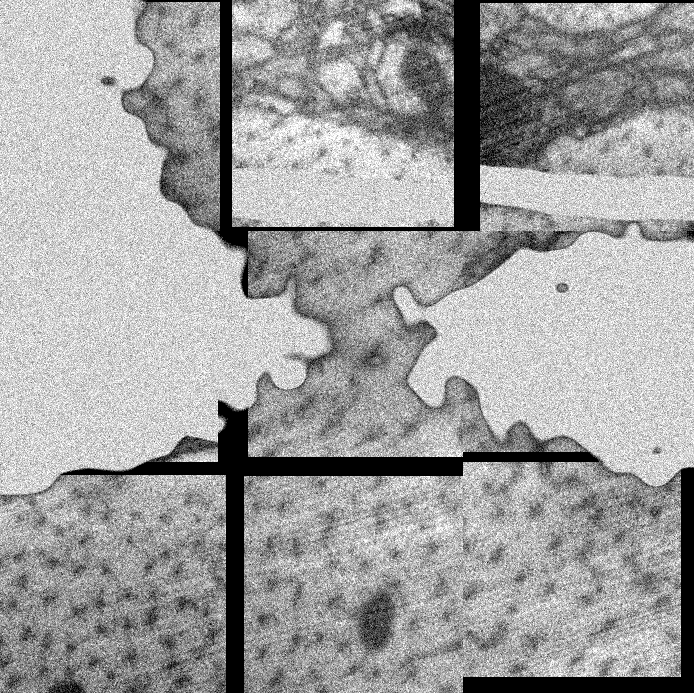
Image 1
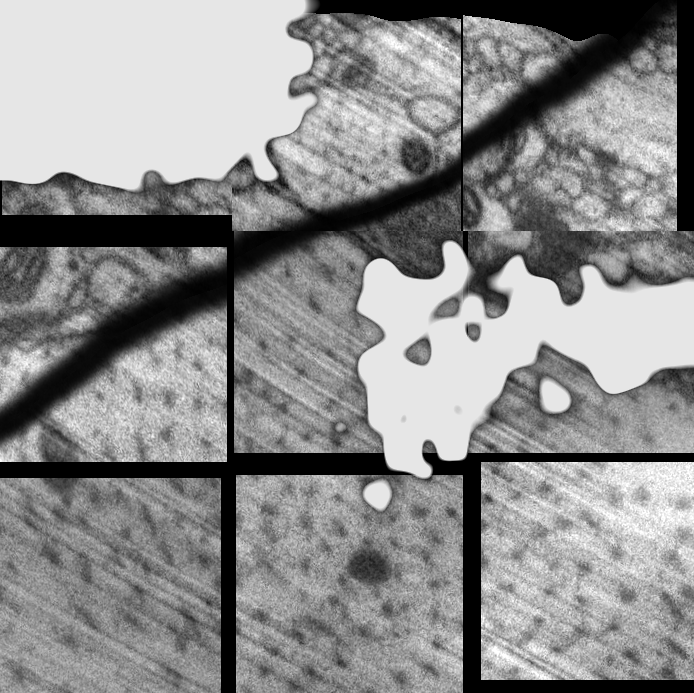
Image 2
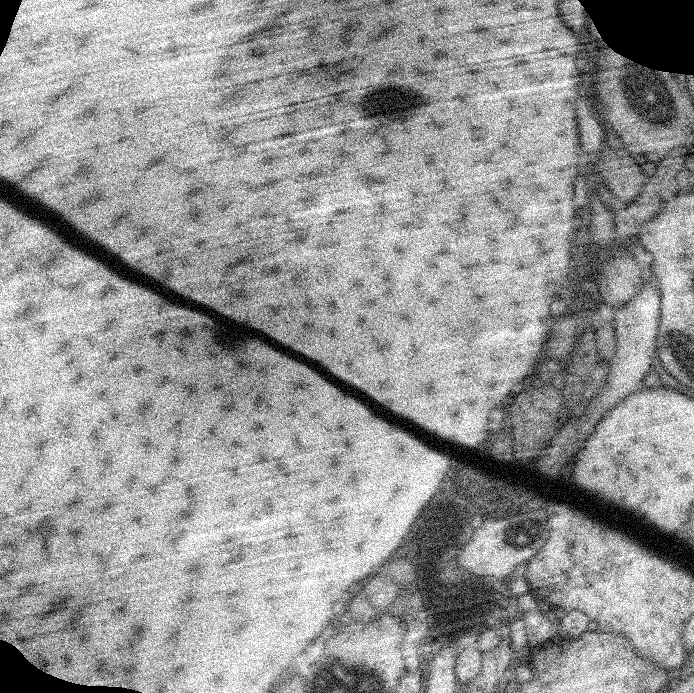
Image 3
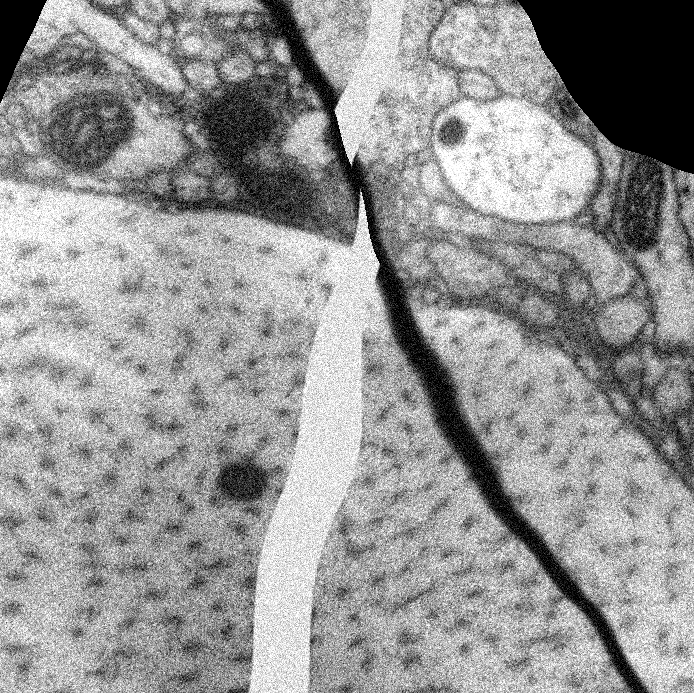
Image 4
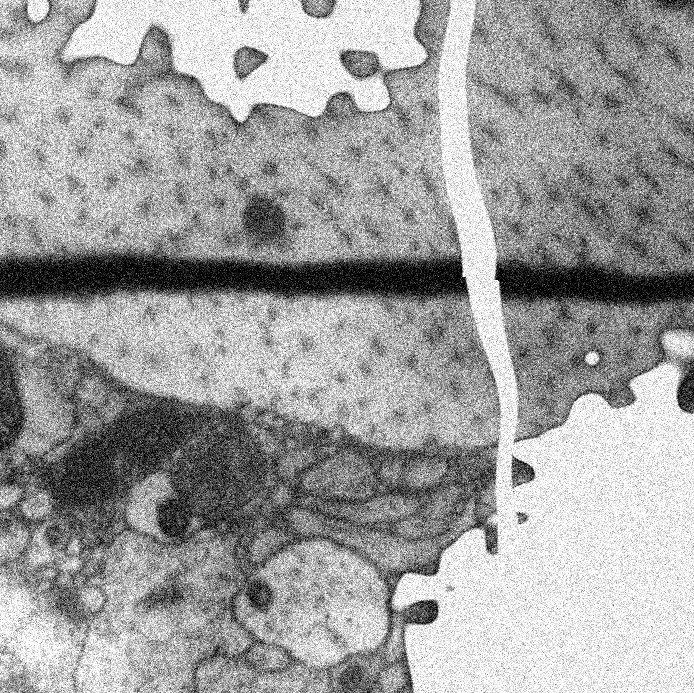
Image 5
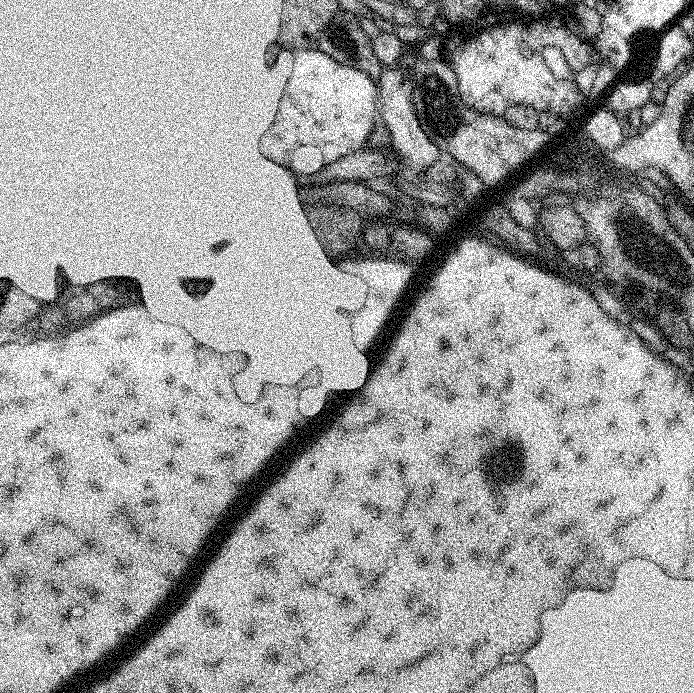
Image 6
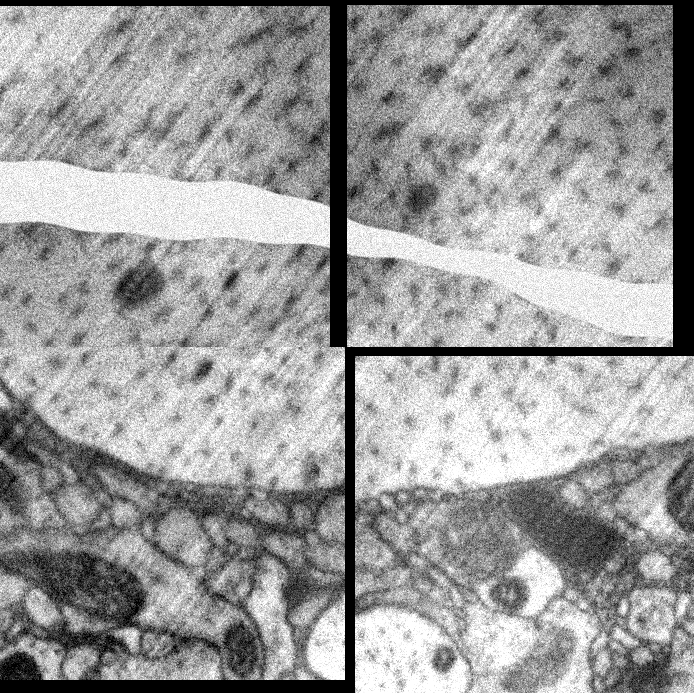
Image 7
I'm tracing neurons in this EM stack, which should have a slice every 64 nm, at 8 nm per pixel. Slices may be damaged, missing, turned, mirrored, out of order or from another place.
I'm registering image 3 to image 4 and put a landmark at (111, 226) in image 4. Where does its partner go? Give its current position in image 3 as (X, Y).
(303, 600)

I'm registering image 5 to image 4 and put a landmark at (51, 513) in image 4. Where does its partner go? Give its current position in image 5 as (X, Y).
(111, 101)

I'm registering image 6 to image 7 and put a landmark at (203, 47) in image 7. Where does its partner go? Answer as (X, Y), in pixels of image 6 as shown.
(450, 661)

